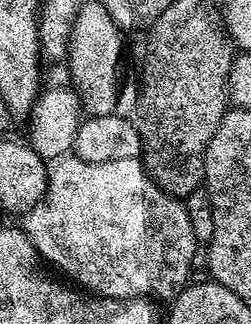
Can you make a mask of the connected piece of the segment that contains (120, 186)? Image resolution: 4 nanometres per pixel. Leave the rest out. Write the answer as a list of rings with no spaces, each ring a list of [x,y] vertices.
[[[63,156],[48,171],[46,194],[25,213],[24,229],[51,267],[59,266],[71,283],[103,298],[153,296],[170,300],[187,285],[196,241],[185,201],[173,198],[155,184],[138,158],[85,162]]]

